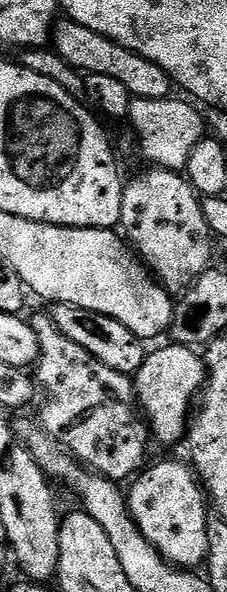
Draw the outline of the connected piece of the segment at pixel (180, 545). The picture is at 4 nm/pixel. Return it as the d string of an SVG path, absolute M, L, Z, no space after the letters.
M164 461L152 470L149 468L141 472L131 482L132 490L129 488L126 496L128 511L148 542L162 554L165 561L192 571L208 560L210 505L195 472L185 465L180 461Z

